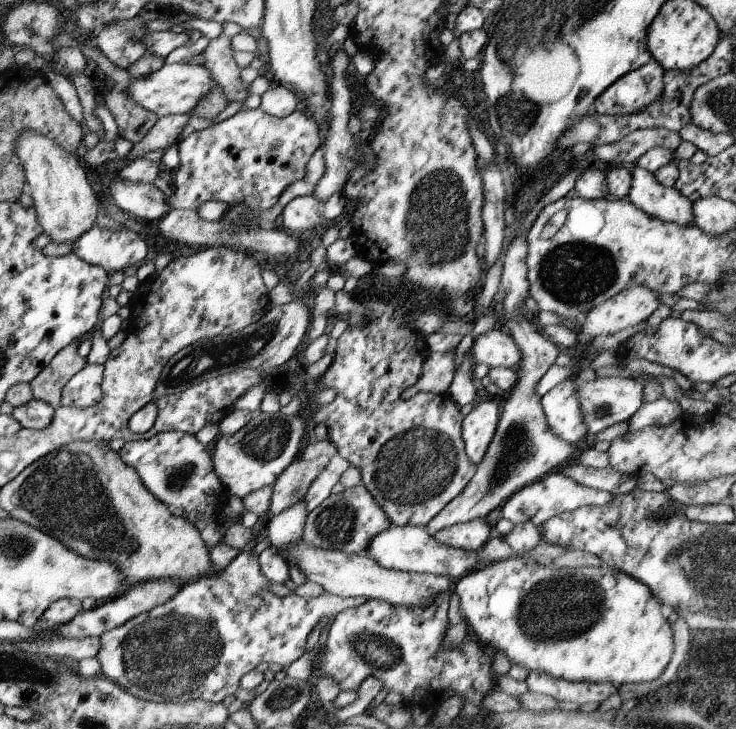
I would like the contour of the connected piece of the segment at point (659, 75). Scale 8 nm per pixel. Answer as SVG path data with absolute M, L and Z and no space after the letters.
M651 58L645 66L621 76L617 82L613 82L605 92L599 94L593 102L593 110L601 116L627 116L627 114L637 114L639 110L645 110L653 100L657 100L663 92L663 66Z

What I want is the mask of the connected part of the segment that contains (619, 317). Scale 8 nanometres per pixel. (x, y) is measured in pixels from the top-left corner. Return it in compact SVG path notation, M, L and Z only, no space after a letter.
M645 286L621 290L581 318L581 332L587 338L597 338L617 334L625 328L635 328L639 322L647 322L657 306L659 296Z

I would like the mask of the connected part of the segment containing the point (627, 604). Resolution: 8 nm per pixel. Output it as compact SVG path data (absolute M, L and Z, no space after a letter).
M523 556L493 562L461 576L451 592L459 596L459 612L467 630L481 644L503 652L511 666L521 666L529 674L547 674L557 680L581 684L611 684L619 688L631 682L651 682L669 664L673 654L671 626L661 616L659 600L639 580L621 570L601 564L599 568L551 568Z

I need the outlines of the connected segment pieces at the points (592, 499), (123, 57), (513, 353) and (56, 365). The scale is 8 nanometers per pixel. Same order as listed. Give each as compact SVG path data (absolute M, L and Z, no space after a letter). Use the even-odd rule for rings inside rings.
M547 474L543 478L543 482L531 484L531 488L527 488L525 492L517 492L515 498L509 504L503 504L499 510L501 510L503 520L511 520L513 524L531 522L533 526L539 528L545 520L559 516L563 512L571 512L571 510L577 510L581 506L605 506L611 500L613 500L613 496L609 492L581 486L575 480L567 480L565 476L559 476L559 474Z
M135 16L133 20L111 22L103 26L97 36L97 52L101 52L113 66L129 70L147 50L141 42L147 28L143 28L143 20Z
M489 330L471 342L469 356L475 364L487 364L489 368L509 368L517 370L521 362L521 352L515 340L501 330Z
M73 340L69 346L59 350L53 360L29 382L33 400L47 402L55 408L59 408L59 392L77 372L81 372L87 366L87 360L77 354L79 340Z

